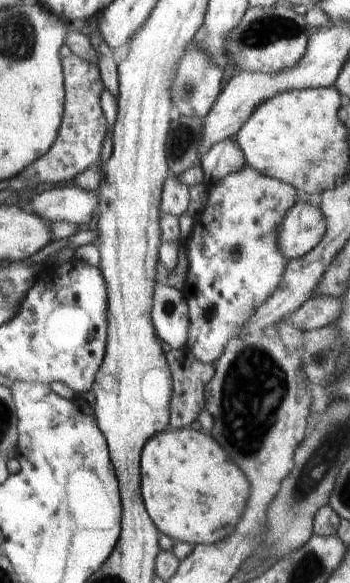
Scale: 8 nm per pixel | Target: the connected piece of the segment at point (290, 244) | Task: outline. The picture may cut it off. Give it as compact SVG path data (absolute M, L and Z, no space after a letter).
M296 202L277 227L279 251L287 260L309 253L327 231L325 217L319 205Z

